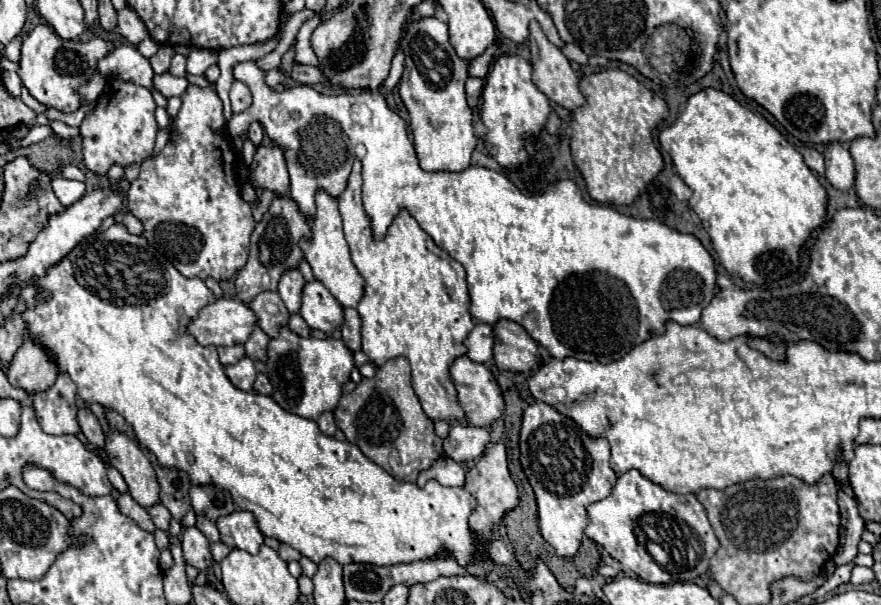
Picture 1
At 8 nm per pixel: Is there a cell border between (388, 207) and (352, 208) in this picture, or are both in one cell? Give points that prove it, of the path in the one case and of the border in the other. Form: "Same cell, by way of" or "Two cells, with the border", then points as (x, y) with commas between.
Two cells, with the border (363, 181), (362, 200), (364, 210), (366, 211), (366, 214), (368, 214), (369, 219), (371, 220), (374, 235)

